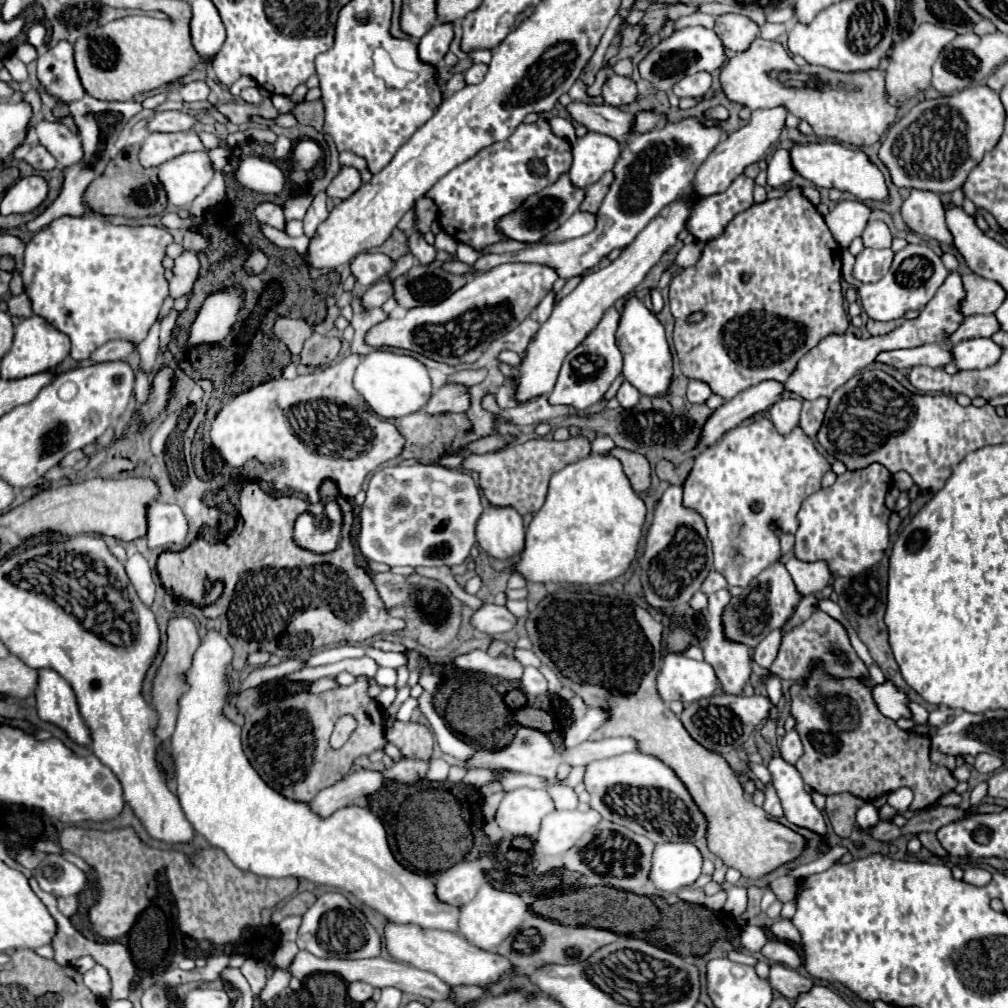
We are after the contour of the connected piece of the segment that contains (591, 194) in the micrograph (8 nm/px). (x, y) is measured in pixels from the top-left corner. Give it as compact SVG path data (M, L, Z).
M606 172L596 184L592 184L592 186L588 186L586 188L586 198L584 198L584 202L582 202L582 210L592 210L592 212L598 212L598 208L600 208L600 204L602 204L602 200L604 200L604 196L606 196L606 192L608 192L608 188L610 188L610 184L614 182L614 172Z

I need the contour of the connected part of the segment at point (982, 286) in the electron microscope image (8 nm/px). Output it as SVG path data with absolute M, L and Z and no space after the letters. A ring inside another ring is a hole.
M966 274L962 276L962 282L968 294L962 302L962 312L966 316L994 314L998 306L1006 300L1006 290L994 280L986 280L978 274Z

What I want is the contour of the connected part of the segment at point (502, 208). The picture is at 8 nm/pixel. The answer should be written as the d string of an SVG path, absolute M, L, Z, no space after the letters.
M538 118L534 124L520 124L508 140L480 150L468 162L450 170L426 196L438 204L440 226L444 232L474 250L482 250L490 244L508 240L500 230L496 230L502 216L514 212L530 194L554 184L570 170L570 166L570 142L552 134L548 120Z

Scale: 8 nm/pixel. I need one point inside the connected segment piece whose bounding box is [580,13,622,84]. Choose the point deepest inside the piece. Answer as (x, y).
(595, 64)

